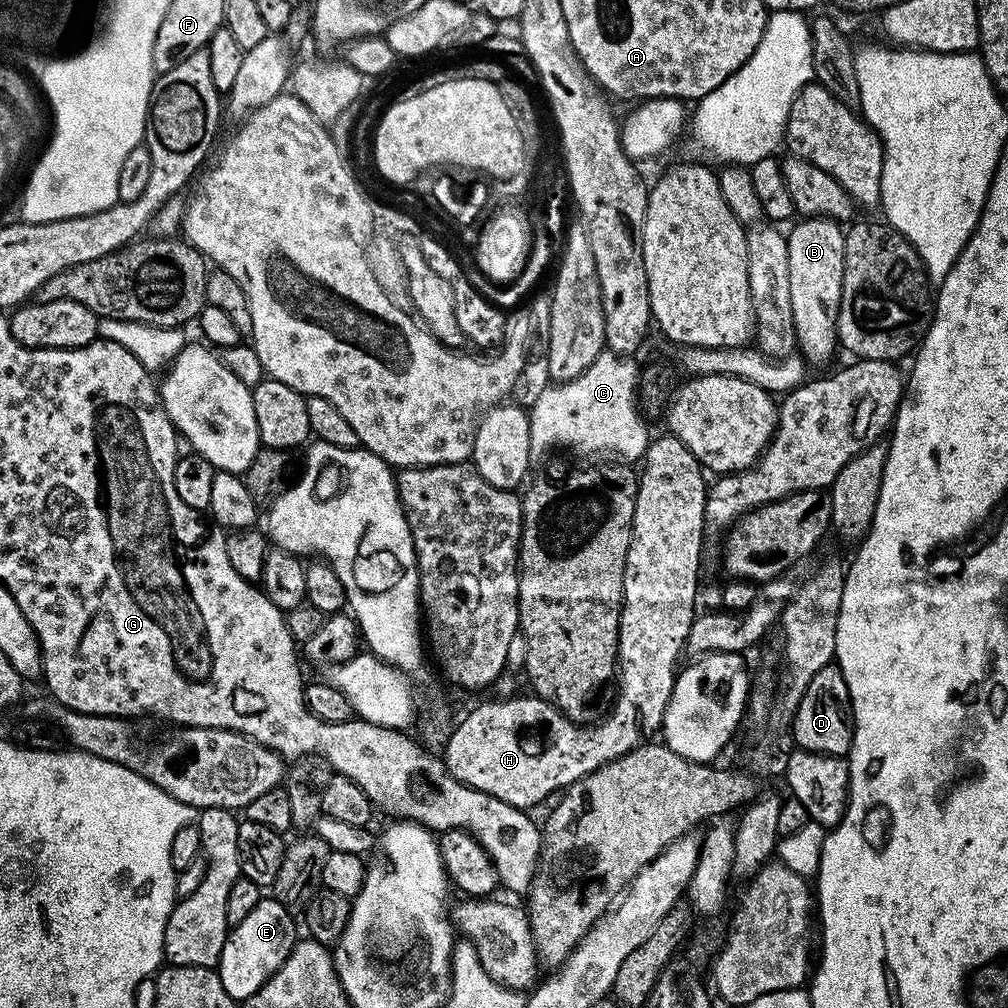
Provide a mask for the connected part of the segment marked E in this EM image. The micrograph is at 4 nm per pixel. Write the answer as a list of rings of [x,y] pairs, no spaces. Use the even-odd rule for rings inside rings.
[[[261,898],[247,918],[235,921],[222,946],[218,965],[222,986],[226,986],[226,994],[230,994],[232,1000],[242,1002],[250,998],[280,969],[282,962],[286,962],[298,939],[296,924],[292,920],[295,920],[293,913],[282,906],[282,902]]]

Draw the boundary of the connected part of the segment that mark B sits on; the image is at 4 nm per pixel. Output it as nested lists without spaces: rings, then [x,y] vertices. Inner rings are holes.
[[[822,216],[793,223],[787,233],[790,250],[790,302],[794,310],[796,343],[801,353],[816,360],[828,360],[838,352],[836,323],[842,298],[845,229]],[[796,224],[796,225],[795,225]],[[809,352],[809,353],[808,353]]]

